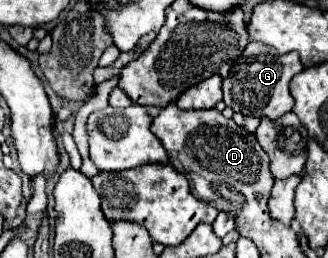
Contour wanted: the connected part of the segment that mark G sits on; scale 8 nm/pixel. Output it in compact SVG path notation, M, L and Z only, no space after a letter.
M248 43L248 47L242 51L242 57L238 57L238 61L234 61L230 75L224 79L224 103L226 107L234 109L236 113L242 115L254 115L258 119L268 117L270 121L280 119L284 113L292 111L294 107L294 99L290 95L290 79L294 75L298 75L304 69L304 65L300 63L298 53L286 53L280 55L276 53L272 47L264 45L264 43Z

